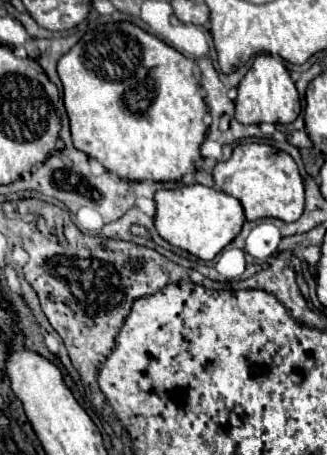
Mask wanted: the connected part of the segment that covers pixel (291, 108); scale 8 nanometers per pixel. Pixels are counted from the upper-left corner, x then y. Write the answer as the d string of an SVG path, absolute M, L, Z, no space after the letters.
M257 55L251 69L239 83L239 95L235 99L235 119L241 123L293 123L301 113L299 93L289 77L287 67L271 55Z

